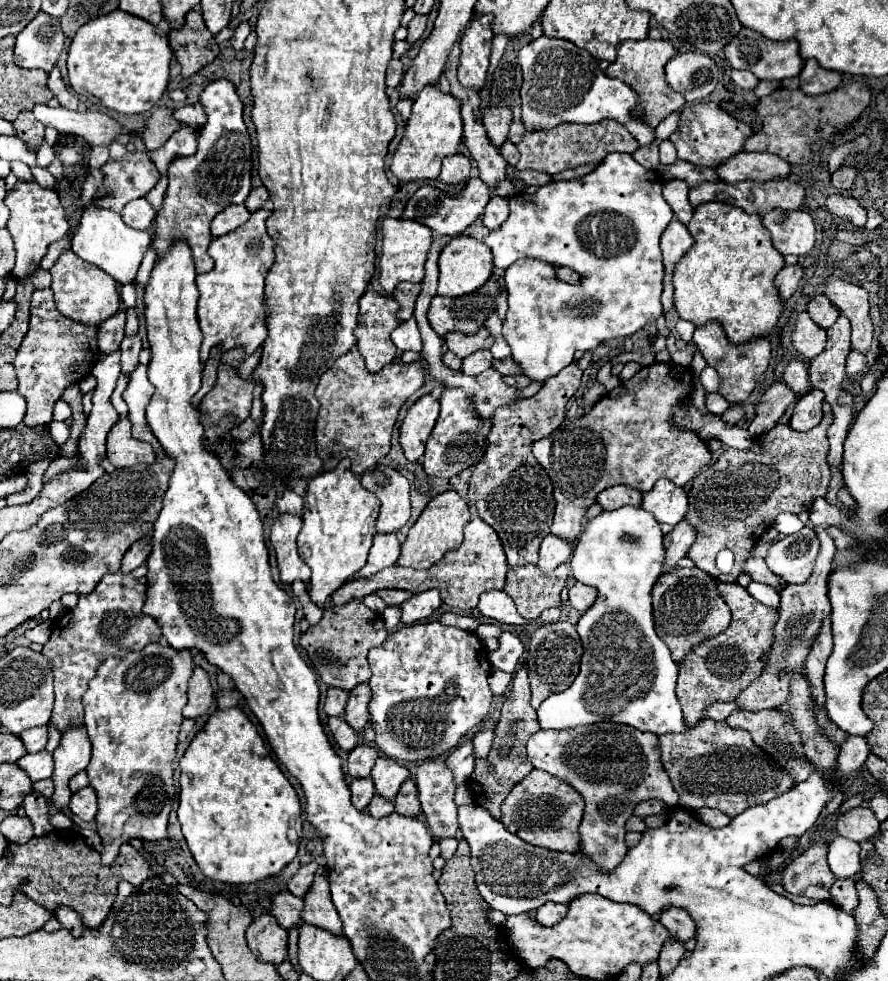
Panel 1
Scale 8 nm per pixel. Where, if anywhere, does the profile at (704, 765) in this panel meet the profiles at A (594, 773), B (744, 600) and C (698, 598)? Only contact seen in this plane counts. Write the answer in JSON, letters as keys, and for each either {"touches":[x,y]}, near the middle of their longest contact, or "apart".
{"A":{"touches":[666,771]},"B":{"touches":[696,724]},"C":"apart"}

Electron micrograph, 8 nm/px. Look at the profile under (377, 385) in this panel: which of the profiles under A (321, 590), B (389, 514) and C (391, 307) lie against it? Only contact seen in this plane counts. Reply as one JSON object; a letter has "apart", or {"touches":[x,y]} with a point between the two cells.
{"A":{"touches":[338,464]},"B":{"touches":[370,467]},"C":{"touches":[366,364]}}

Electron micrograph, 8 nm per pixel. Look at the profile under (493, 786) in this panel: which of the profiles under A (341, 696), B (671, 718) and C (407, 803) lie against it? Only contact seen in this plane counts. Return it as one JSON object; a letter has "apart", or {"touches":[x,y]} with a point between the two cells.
{"A":"apart","B":{"touches":[537,719]},"C":"apart"}

